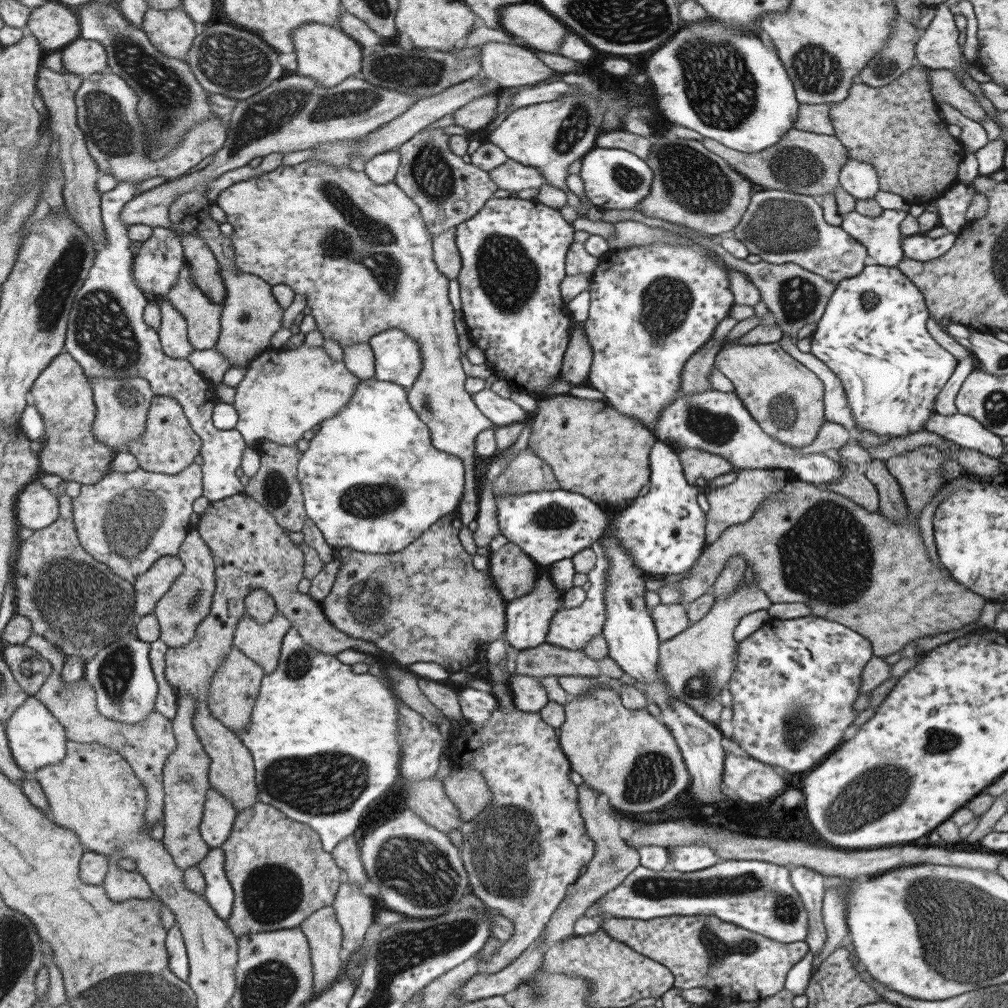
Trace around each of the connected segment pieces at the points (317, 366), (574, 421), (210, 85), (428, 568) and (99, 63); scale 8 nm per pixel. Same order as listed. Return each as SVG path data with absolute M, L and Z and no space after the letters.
M304 343L295 349L283 349L275 351L275 349L267 348L260 353L260 356L255 357L253 361L247 365L246 373L243 375L242 379L237 383L234 388L234 399L232 402L232 407L235 409L237 414L237 423L235 429L242 436L243 441L247 446L252 446L252 444L257 440L265 440L273 442L274 444L279 444L280 446L296 446L297 440L301 440L303 432L311 430L316 424L320 424L323 420L331 418L339 412L339 409L349 400L349 397L353 394L355 385L360 381L354 374L351 374L349 370L345 368L342 361L333 361L327 353L320 347L307 347Z
M569 394L563 395L551 395L546 399L539 399L536 401L535 416L533 416L533 423L529 430L529 436L527 438L527 448L537 456L541 458L545 464L551 467L552 474L559 484L559 489L573 492L588 498L591 502L594 502L603 512L606 514L616 514L616 512L622 511L627 505L630 505L632 501L637 498L639 492L645 484L649 481L650 470L648 465L649 451L656 442L656 438L647 428L643 428L641 424L637 424L637 420L633 420L633 417L623 416L619 412L615 412L615 409L607 404L605 401L587 400L573 397Z
M215 24L195 35L184 60L199 86L210 94L242 101L281 78L278 53L253 32L229 25Z
M445 515L437 519L417 540L413 540L407 548L403 548L401 552L395 554L368 554L363 552L356 552L345 548L331 548L331 556L333 560L339 561L339 569L334 583L331 585L330 591L325 598L319 601L322 612L325 618L341 632L347 636L362 641L373 643L375 647L381 649L383 652L389 652L393 660L397 660L399 664L408 665L414 662L434 662L442 666L449 674L452 672L459 672L459 670L466 669L478 660L477 650L480 650L480 645L483 643L490 643L500 637L505 628L505 602L503 602L498 590L486 571L480 571L473 568L471 565L472 556L469 556L461 547L459 539L457 539L458 530L451 527L451 515Z
M79 37L60 51L62 68L73 75L84 77L107 69L105 50L95 40Z

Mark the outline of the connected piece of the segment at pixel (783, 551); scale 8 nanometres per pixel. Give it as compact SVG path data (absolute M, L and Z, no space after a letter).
M921 446L907 454L889 457L885 461L888 474L899 484L906 506L906 519L894 523L879 510L869 512L852 500L815 485L796 479L785 484L781 490L762 500L749 520L728 526L687 570L691 575L677 581L680 584L680 602L687 606L698 596L711 591L711 586L731 556L738 556L749 566L757 586L772 602L801 602L809 607L810 614L825 618L853 629L869 639L872 656L887 656L917 638L957 630L979 618L981 607L987 601L971 589L953 580L927 556L921 533L919 533L919 511L929 502L941 483L941 463L946 460L933 446Z

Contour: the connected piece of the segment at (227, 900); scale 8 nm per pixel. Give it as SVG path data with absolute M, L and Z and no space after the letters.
M220 847L208 849L208 853L198 862L197 869L205 882L206 902L215 915L227 921L231 913L233 892L224 873L224 854Z

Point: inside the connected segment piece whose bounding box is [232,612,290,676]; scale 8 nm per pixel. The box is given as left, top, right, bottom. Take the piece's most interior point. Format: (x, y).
(261, 642)

